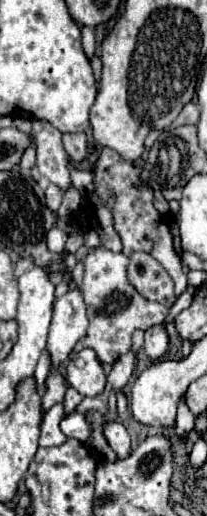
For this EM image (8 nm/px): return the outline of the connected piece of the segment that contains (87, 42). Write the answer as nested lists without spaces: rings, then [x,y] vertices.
[[[90,27],[81,28],[81,40],[83,50],[89,60],[95,55],[96,39],[94,30]]]

